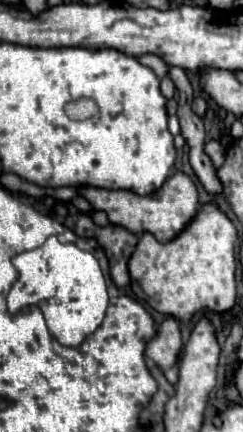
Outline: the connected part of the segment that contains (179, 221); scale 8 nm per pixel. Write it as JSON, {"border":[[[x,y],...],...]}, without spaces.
{"border":[[[174,173],[164,181],[164,185],[150,197],[140,197],[132,191],[110,191],[110,189],[100,189],[100,187],[90,187],[90,185],[80,185],[78,195],[88,199],[94,209],[106,211],[110,223],[122,225],[128,231],[142,235],[142,233],[152,233],[160,243],[166,243],[174,239],[184,225],[196,215],[198,209],[198,191],[192,179],[184,173]]]}

